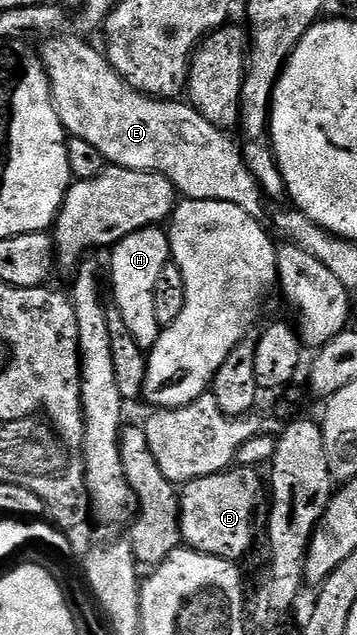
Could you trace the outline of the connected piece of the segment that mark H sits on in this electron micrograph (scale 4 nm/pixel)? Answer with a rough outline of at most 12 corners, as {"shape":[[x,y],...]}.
{"shape":[[148,226],[111,247],[114,308],[151,351],[158,275],[172,246]]}

